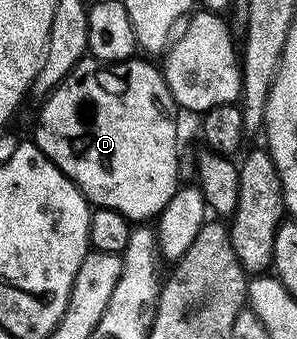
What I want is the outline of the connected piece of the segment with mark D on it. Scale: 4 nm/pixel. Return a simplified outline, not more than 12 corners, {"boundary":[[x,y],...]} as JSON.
{"boundary":[[79,60],[34,143],[98,208],[178,187],[163,71]]}

